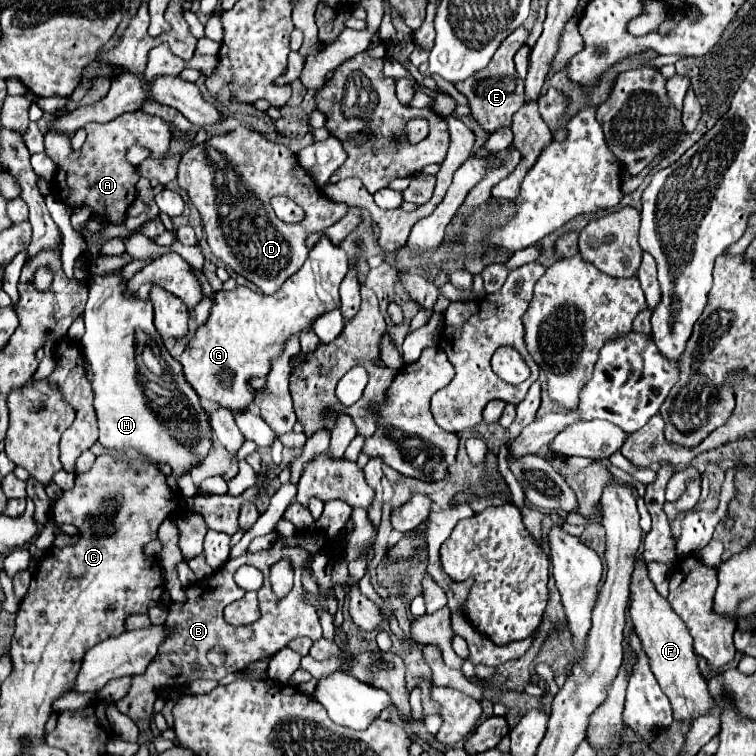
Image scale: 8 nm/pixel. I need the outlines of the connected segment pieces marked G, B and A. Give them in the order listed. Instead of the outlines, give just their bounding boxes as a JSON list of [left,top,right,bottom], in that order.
[[180,236,348,412],[116,532,326,720],[44,112,170,224]]

